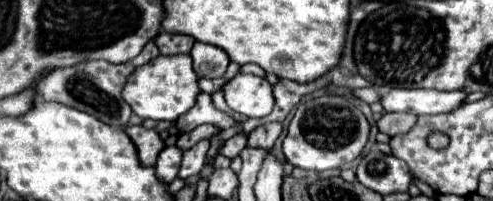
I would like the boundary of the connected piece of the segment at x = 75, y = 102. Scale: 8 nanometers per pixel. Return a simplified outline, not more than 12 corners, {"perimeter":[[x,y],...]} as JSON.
{"perimeter":[[149,41],[121,65],[85,61],[37,83],[37,97],[123,129],[127,75],[159,55]]}

